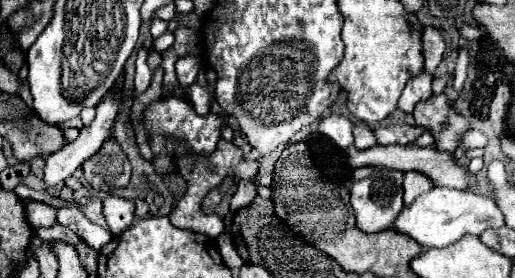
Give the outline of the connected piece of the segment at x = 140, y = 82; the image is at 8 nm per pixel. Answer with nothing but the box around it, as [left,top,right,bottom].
[134,45,153,95]

